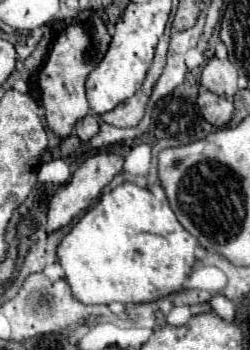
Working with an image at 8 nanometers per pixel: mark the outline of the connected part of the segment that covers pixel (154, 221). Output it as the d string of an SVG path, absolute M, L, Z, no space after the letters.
M122 183L108 193L102 193L100 201L86 211L86 215L68 231L68 235L64 235L56 255L66 273L72 295L80 303L148 303L182 291L184 279L196 261L196 247L198 241L178 223L166 199L158 201L148 189L134 183Z

